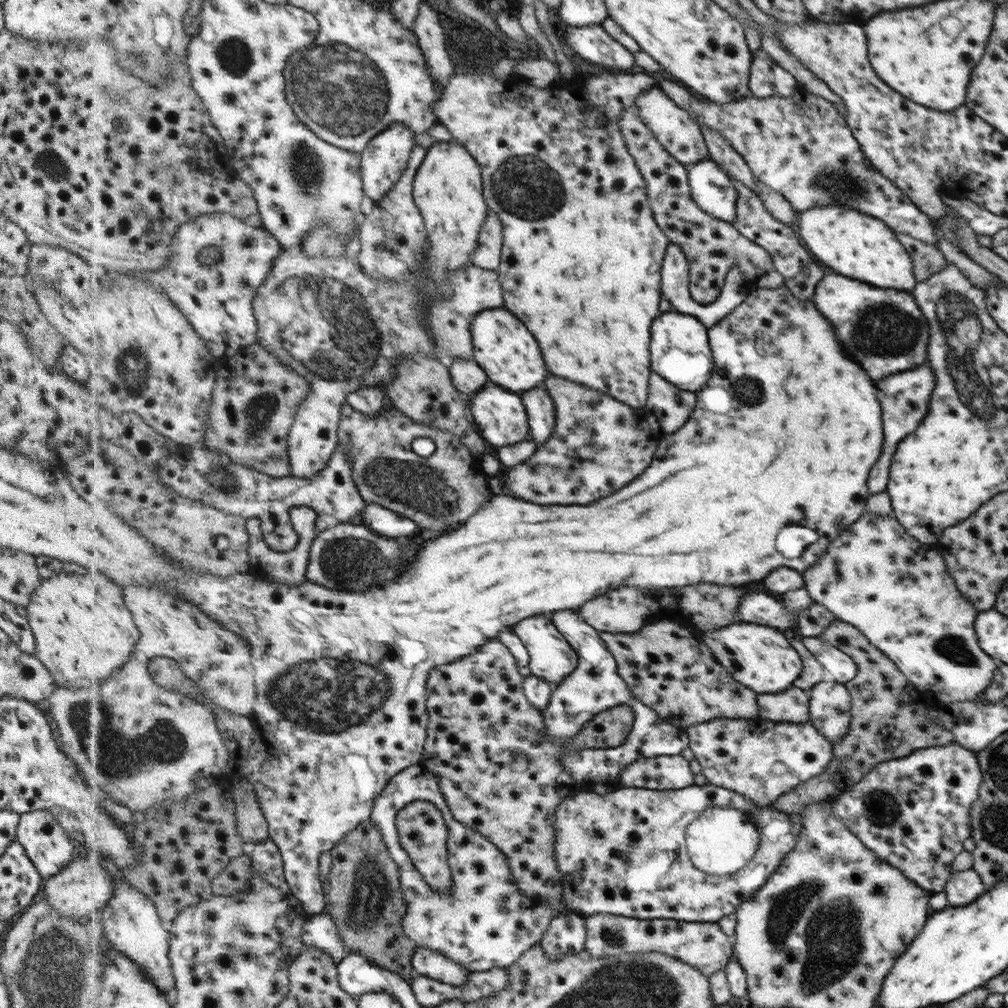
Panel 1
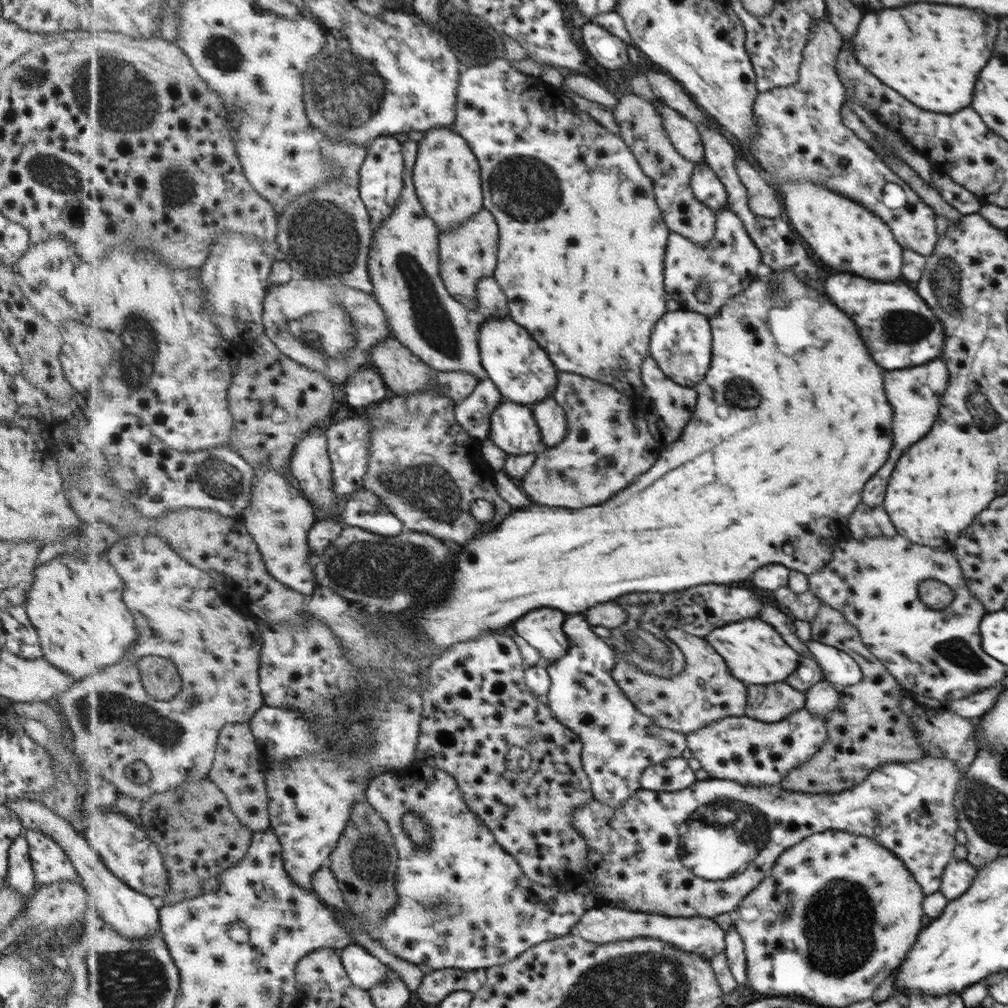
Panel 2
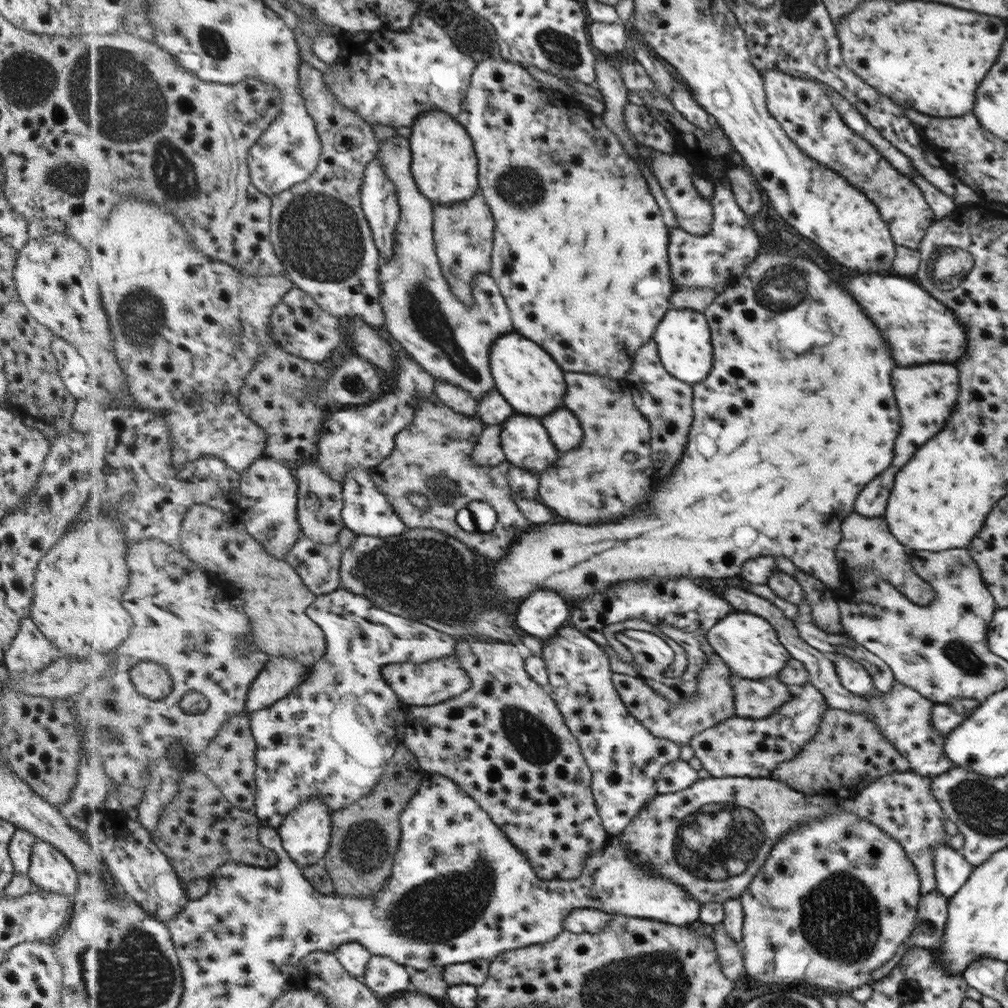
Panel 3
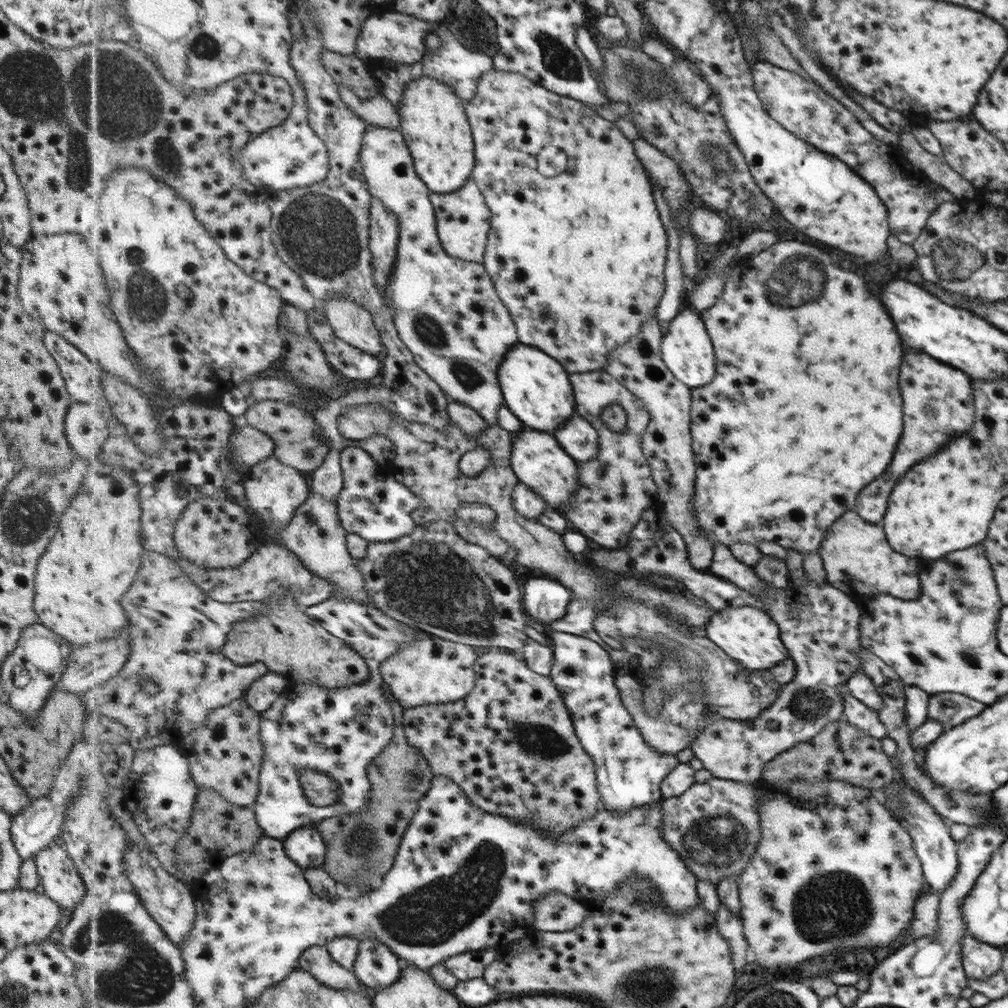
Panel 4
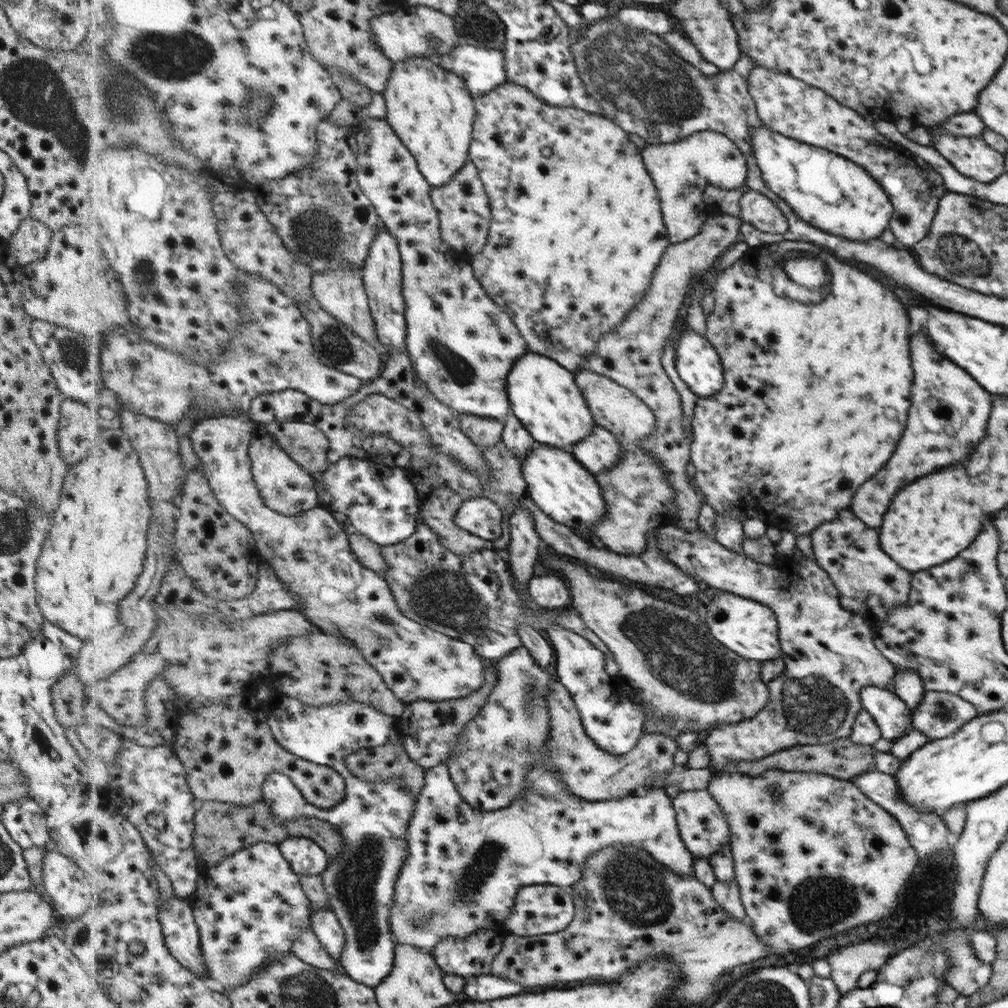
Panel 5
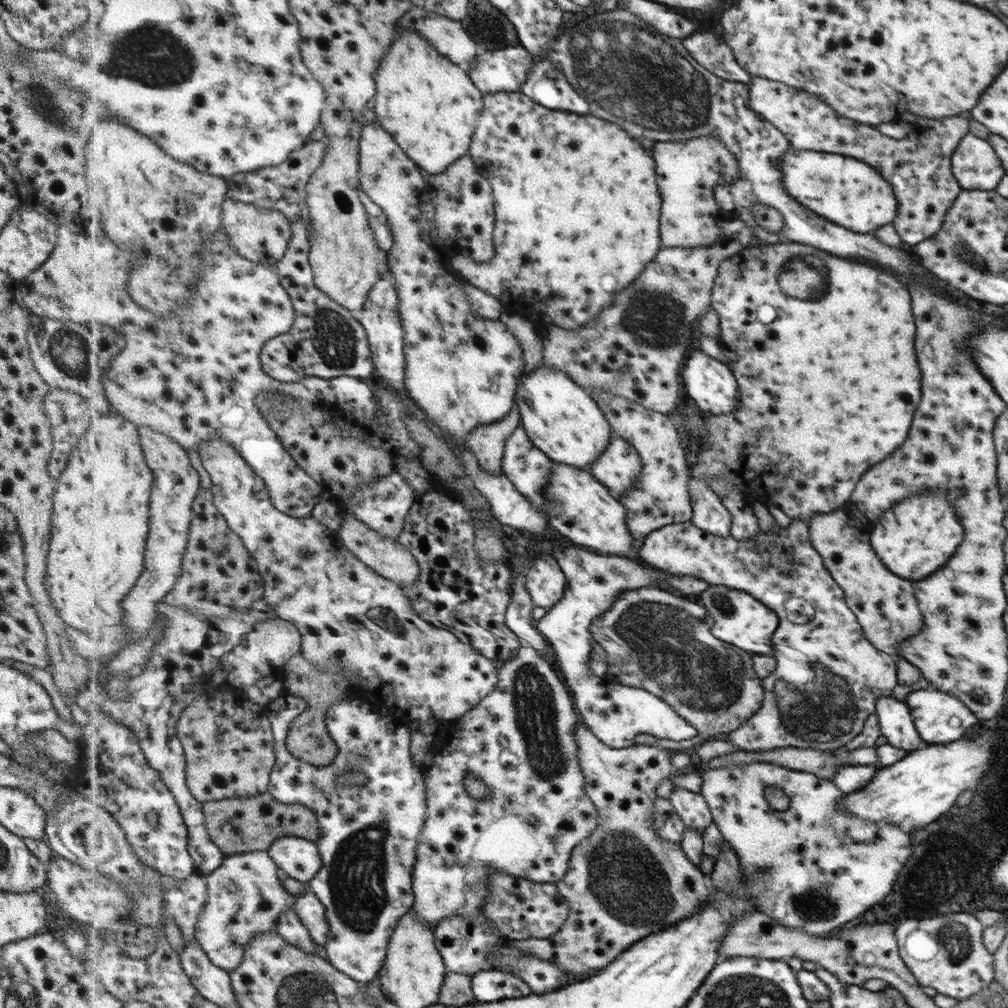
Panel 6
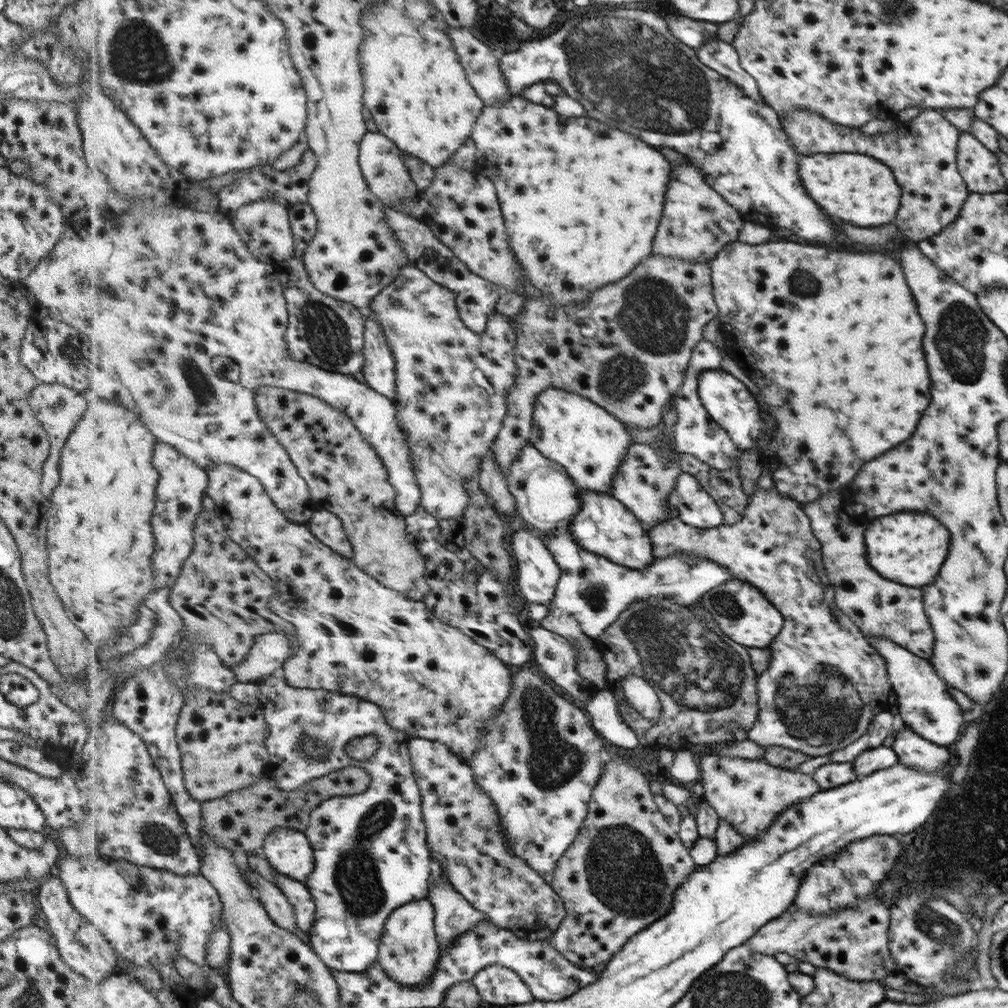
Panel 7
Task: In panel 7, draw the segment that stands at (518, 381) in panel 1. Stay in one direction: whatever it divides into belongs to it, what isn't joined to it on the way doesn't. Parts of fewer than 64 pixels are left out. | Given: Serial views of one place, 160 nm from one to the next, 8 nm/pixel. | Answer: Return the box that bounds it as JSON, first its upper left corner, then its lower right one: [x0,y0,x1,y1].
[530,388,633,494]

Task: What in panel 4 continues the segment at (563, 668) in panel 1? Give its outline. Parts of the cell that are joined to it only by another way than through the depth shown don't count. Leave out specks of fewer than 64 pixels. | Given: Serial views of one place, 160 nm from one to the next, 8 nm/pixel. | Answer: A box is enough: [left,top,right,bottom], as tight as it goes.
[525,578,573,627]

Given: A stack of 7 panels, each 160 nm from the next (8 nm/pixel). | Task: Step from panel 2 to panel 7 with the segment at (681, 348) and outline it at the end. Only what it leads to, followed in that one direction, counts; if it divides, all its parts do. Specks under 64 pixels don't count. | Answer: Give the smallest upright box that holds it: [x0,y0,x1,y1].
[699,368,763,452]

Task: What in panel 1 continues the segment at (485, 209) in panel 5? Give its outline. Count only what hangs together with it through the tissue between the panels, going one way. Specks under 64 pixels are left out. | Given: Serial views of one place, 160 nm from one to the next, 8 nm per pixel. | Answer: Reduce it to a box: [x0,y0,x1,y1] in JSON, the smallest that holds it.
[470,210,504,271]

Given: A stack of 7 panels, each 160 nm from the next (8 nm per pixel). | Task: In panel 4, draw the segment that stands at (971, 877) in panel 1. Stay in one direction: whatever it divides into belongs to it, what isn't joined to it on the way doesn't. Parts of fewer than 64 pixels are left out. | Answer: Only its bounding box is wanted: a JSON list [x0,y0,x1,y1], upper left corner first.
[875,780,957,892]

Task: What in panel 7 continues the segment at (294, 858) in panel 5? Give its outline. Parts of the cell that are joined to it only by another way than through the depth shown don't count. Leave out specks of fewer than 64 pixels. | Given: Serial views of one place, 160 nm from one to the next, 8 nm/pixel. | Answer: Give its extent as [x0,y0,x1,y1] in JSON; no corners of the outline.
[263,827,316,881]

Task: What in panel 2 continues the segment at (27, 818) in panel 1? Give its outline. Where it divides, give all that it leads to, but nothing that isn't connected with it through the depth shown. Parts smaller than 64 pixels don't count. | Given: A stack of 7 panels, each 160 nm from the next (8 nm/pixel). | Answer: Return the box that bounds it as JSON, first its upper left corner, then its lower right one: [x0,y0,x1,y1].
[23,830,77,885]

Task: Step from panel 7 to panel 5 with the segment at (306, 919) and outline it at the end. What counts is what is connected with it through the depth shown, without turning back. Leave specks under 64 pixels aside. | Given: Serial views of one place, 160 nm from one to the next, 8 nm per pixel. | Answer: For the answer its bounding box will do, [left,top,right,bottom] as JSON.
[312,906,347,961]

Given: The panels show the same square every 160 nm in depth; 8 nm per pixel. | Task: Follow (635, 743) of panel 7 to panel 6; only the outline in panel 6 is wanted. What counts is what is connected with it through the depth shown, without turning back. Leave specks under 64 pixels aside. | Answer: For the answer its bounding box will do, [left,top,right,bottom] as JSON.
[502,425,710,748]

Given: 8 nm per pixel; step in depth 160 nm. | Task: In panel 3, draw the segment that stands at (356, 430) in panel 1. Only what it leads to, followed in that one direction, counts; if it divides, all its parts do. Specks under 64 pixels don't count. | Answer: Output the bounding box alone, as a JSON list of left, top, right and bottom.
[370,394,534,560]

